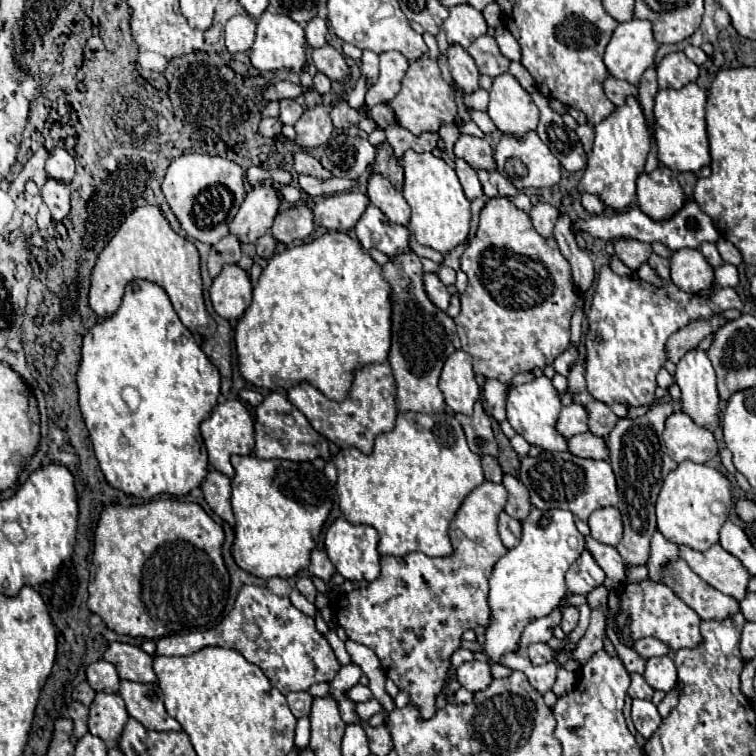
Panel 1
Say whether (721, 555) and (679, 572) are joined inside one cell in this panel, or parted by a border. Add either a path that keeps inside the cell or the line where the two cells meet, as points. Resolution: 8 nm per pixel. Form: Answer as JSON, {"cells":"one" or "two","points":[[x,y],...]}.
{"cells":"two","points":[[691,568],[705,583],[718,589],[721,593],[725,593],[725,595],[734,597],[740,602]]}

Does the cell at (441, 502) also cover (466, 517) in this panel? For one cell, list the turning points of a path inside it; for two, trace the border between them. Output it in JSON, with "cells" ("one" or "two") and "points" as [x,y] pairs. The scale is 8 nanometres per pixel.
{"cells":"two","points":[[418,552],[432,558],[446,557],[452,553],[451,540],[448,536],[449,525],[455,518],[465,497],[485,481]]}

